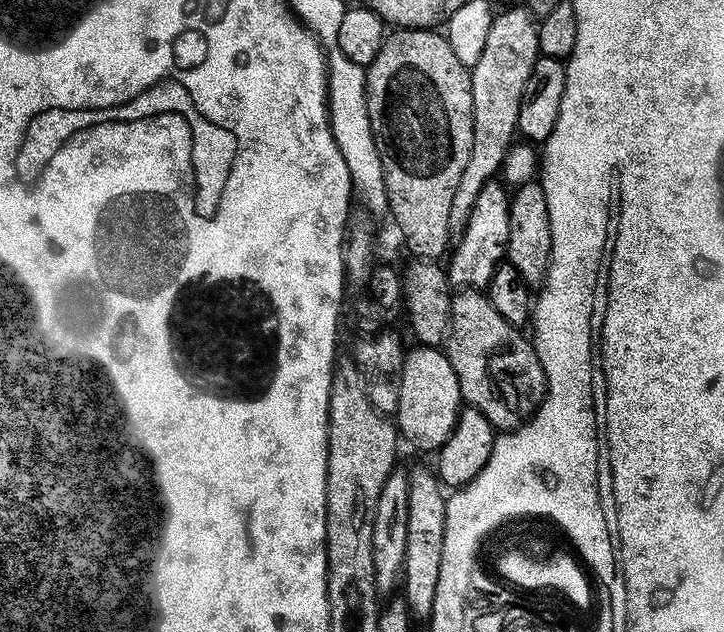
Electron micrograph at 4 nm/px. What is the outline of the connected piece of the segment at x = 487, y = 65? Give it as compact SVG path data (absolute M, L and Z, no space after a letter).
M527 6L508 8L505 12L497 11L493 15L490 34L486 34L486 46L482 46L482 55L470 68L474 142L470 150L470 162L466 162L458 190L454 190L449 237L459 237L463 232L482 186L486 186L503 169L506 154L518 136L518 106L522 106L522 90L526 90L530 70L534 70L534 62L541 55L538 20Z

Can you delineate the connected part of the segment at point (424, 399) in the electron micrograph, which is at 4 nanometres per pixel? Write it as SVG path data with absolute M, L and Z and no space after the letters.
M415 345L404 357L400 396L394 423L399 435L418 450L437 451L456 425L462 407L458 374L450 366L447 351L428 345Z

